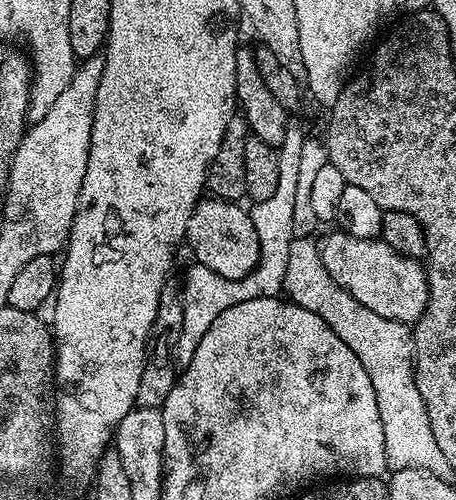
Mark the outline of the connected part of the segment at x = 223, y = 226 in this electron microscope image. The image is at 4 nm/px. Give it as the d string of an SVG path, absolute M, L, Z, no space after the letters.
M203 197L196 204L192 216L188 220L185 241L190 242L190 250L194 253L193 261L204 268L212 268L216 276L224 276L228 280L240 280L248 276L256 268L260 252L260 242L256 240L256 228L250 219L250 211L237 201L225 202L223 198Z

